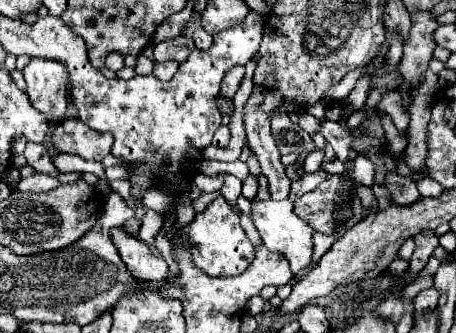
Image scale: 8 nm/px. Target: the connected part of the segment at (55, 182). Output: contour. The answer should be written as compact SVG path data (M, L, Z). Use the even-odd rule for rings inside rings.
M34 173L26 179L22 179L18 183L20 191L32 191L32 193L44 193L44 191L52 191L56 187L60 187L62 181L54 175L46 175L46 173Z

